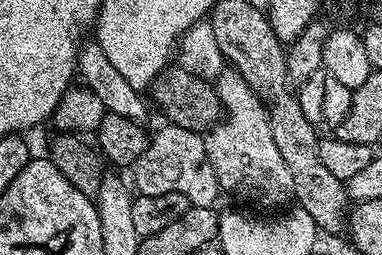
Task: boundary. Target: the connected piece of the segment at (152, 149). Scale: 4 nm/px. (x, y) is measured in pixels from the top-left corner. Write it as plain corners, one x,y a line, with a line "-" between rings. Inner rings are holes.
169,123
163,126
158,134
150,137
150,145
144,151
144,155
140,155
140,159
136,159
133,163
133,188
141,195
179,193
196,207
213,206
214,200
220,197
220,190
216,171
208,159
205,136

